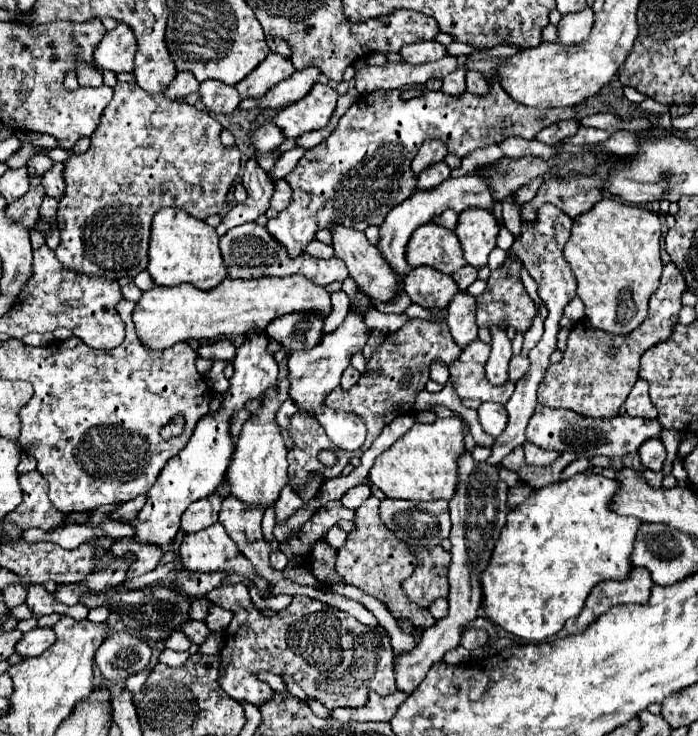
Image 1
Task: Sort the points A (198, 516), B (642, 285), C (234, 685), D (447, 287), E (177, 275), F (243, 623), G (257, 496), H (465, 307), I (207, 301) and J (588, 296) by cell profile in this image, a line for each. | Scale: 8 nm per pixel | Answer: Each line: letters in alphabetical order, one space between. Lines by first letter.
A
B J
C F
D
E
G
H
I

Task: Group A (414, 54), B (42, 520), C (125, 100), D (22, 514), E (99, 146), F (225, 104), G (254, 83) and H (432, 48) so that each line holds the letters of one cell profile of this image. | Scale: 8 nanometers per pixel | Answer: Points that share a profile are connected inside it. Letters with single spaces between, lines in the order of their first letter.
A H
B D
C E
F
G

